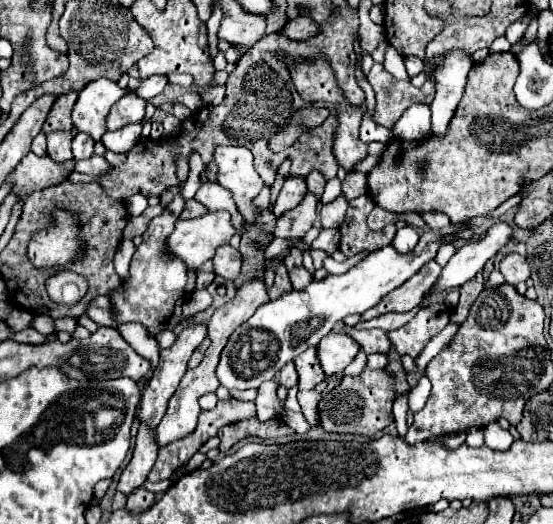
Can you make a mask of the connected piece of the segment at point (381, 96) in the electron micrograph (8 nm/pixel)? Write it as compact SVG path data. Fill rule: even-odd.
M373 64L371 72L367 74L367 80L373 86L377 96L373 120L389 130L409 106L417 102L431 104L431 100L435 98L433 76L429 76L429 80L421 88L413 88L413 85L406 85L405 81L398 81L395 78L391 78L391 84L389 84L389 72L383 68L383 64Z

